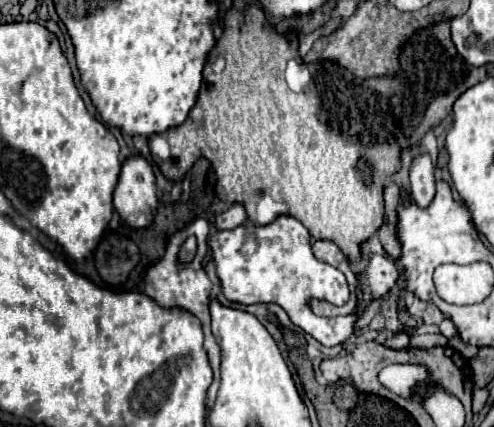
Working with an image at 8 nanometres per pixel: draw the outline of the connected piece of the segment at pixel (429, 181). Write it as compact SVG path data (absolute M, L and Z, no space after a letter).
M420 153L412 159L410 165L410 187L412 187L412 199L420 205L426 207L432 197L434 197L434 165L430 161L428 153Z

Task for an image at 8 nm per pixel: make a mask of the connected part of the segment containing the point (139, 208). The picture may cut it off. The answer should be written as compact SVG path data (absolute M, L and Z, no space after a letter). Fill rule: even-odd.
M132 155L122 163L120 179L114 189L114 207L130 227L148 227L158 207L156 177L142 155Z

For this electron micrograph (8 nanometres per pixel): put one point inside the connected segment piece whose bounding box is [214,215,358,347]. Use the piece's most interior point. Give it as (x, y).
(273, 263)

